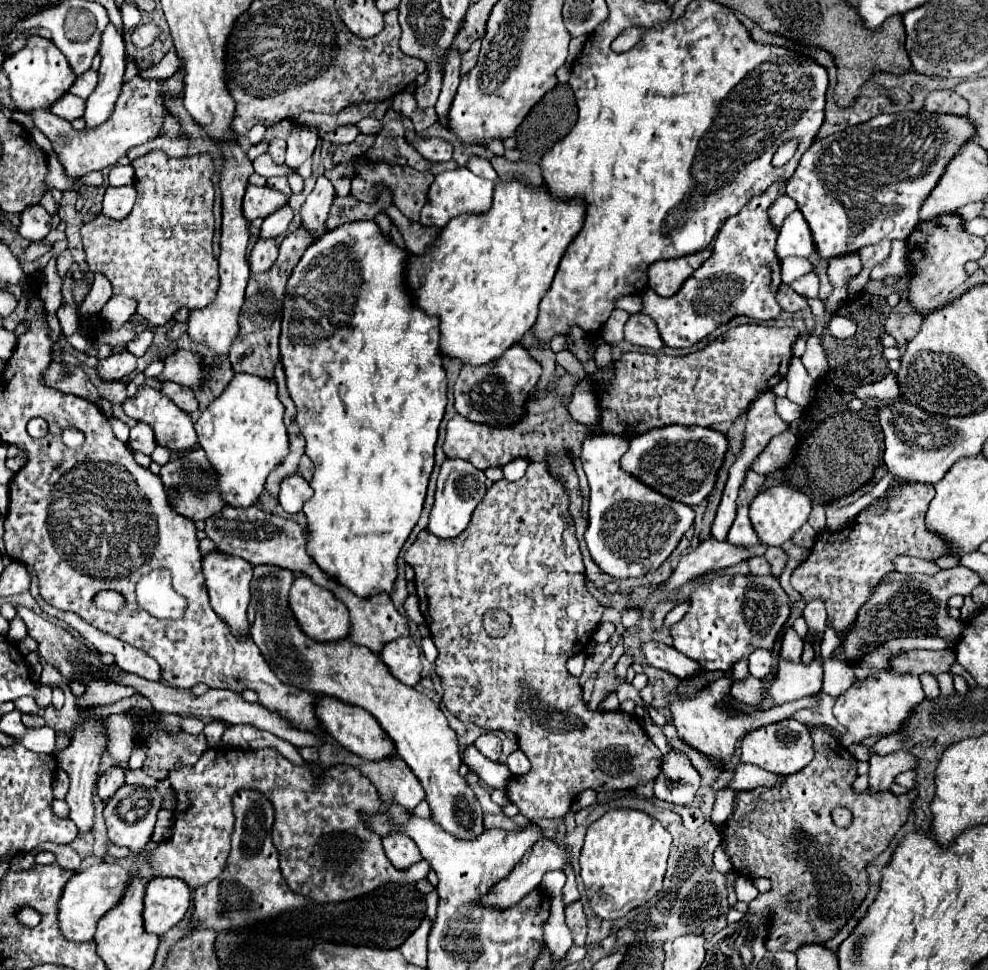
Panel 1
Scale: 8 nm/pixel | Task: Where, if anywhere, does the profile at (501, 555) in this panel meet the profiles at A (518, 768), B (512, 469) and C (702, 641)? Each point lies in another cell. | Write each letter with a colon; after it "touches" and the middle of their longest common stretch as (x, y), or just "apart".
A: touches (527, 759)
B: touches (518, 479)
C: apart

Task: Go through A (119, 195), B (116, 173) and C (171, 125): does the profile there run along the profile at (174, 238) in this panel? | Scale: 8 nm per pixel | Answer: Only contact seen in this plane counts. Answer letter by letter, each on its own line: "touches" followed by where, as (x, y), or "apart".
A: touches (129, 212)
B: touches (134, 173)
C: touches (160, 150)

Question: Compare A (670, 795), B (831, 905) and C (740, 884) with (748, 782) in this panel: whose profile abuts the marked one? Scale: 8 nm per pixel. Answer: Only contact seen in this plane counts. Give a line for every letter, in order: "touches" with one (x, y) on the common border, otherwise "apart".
A: apart
B: touches (761, 785)
C: apart

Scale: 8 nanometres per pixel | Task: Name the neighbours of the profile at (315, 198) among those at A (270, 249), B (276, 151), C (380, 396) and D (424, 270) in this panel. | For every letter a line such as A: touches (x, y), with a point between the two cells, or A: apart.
A: apart
B: apart
C: touches (321, 235)
D: apart

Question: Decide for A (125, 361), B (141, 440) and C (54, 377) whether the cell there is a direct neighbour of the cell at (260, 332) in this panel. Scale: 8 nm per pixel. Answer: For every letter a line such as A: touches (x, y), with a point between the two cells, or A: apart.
A: apart
B: apart
C: apart

